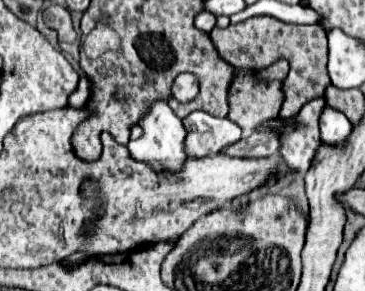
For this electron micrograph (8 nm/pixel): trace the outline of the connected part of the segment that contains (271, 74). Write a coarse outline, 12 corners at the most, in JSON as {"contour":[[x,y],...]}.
{"contour":[[276,60],[268,68],[256,70],[254,78],[262,82],[284,80],[288,60]]}

